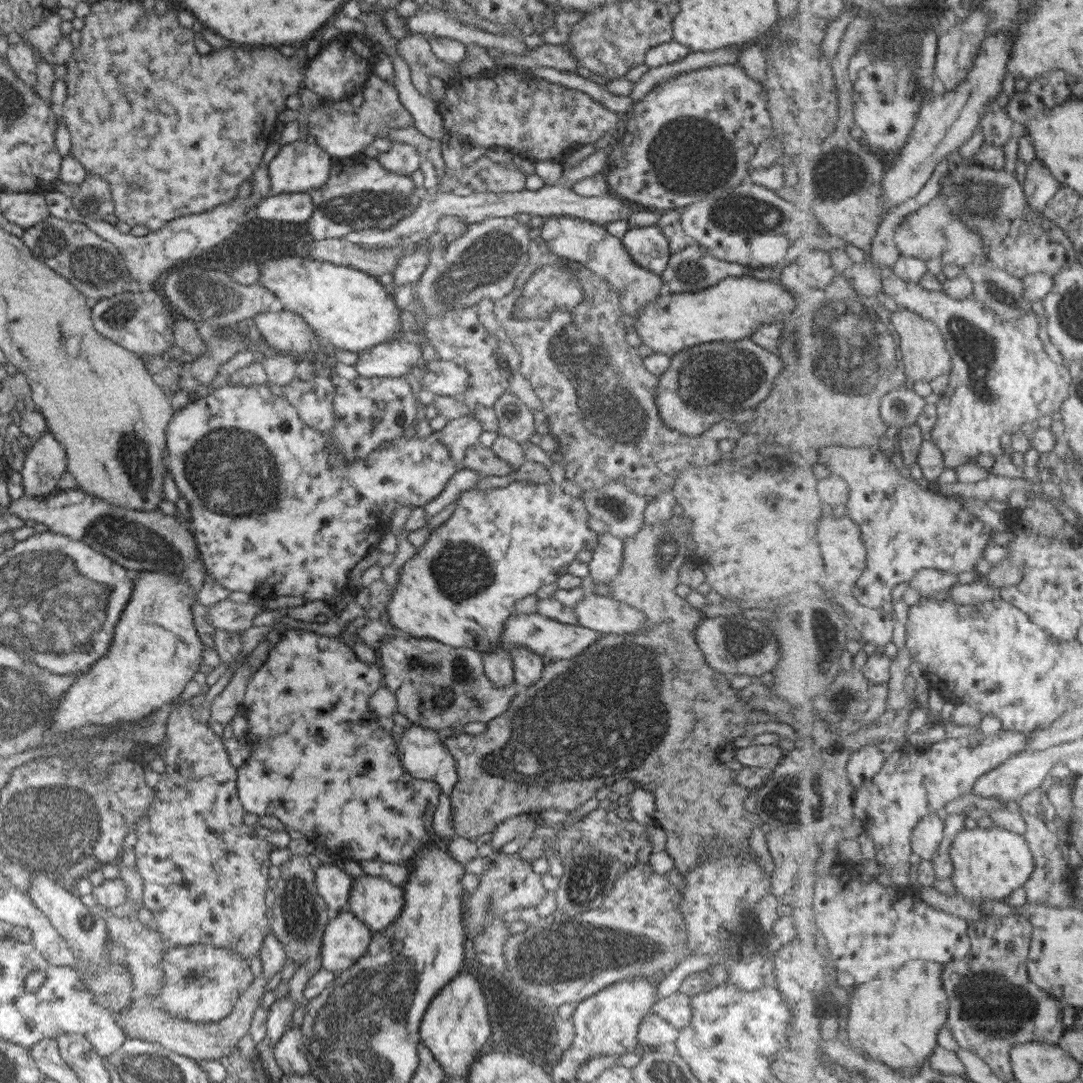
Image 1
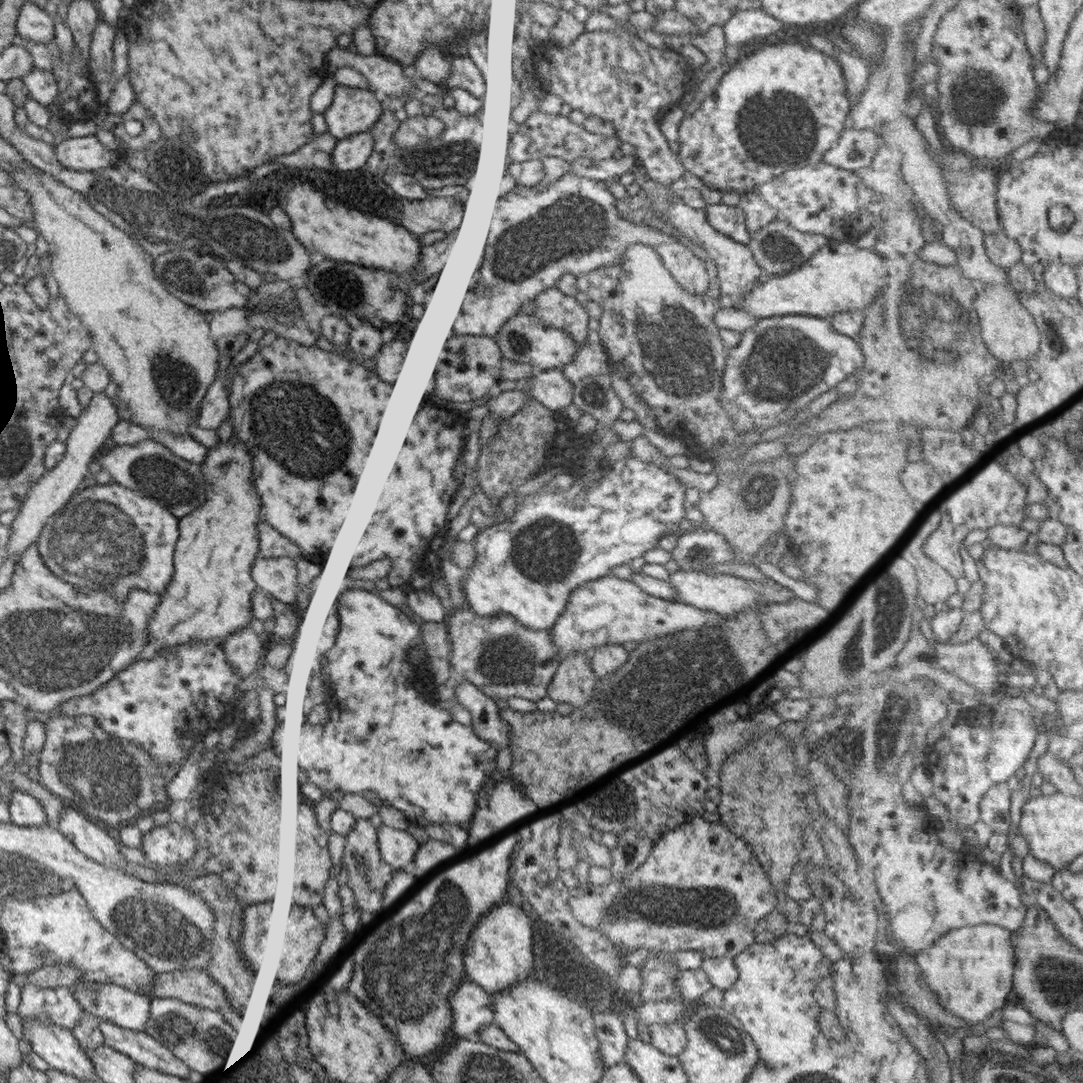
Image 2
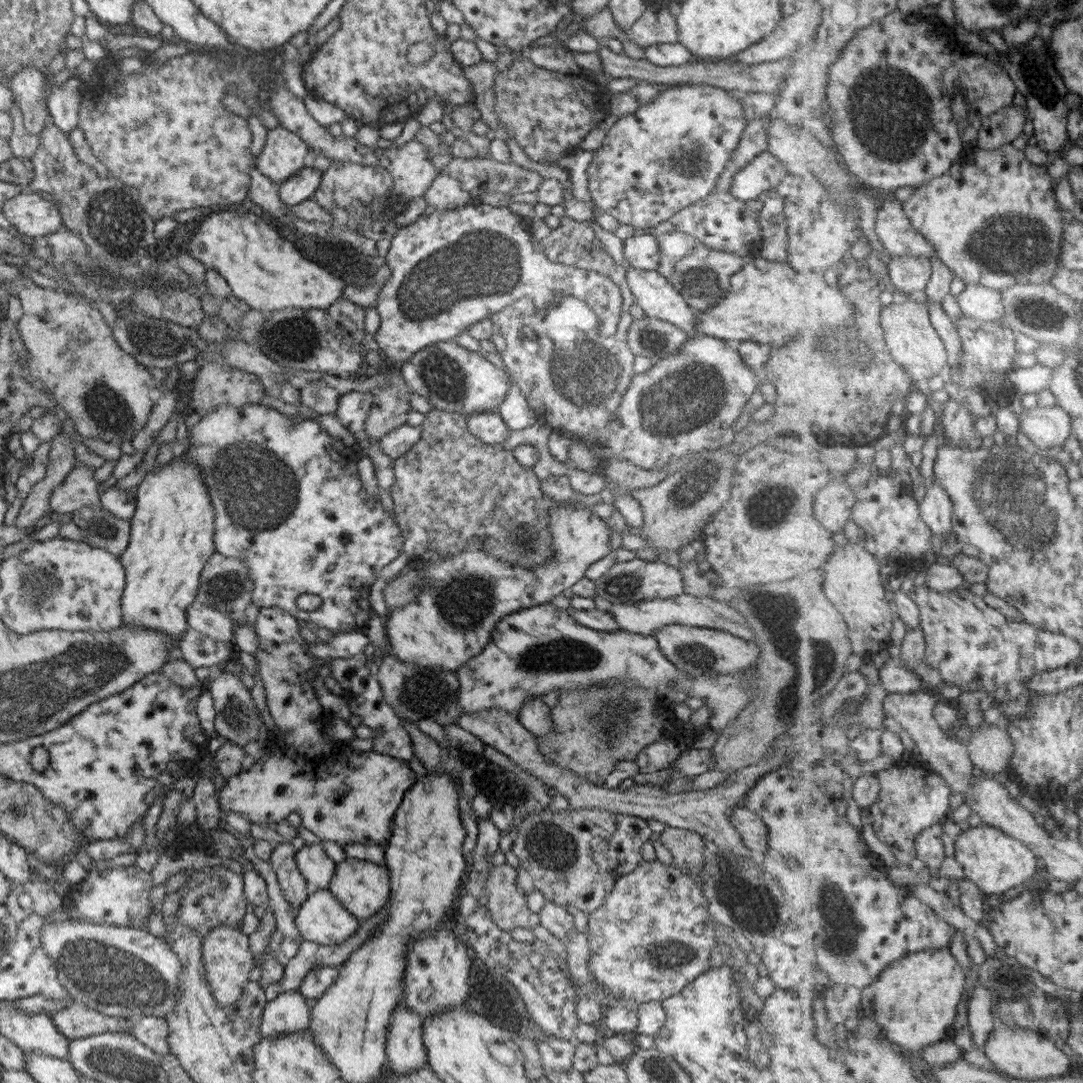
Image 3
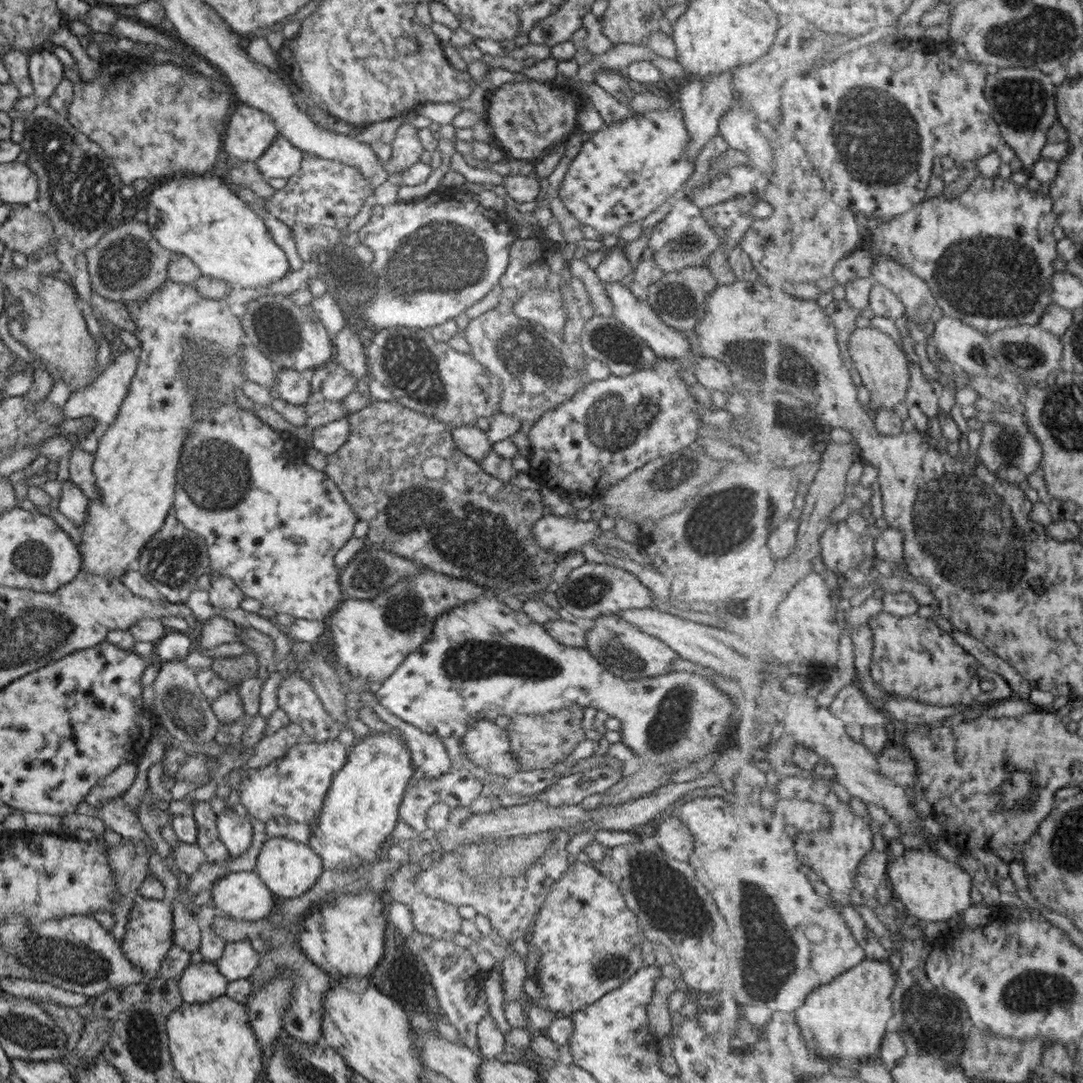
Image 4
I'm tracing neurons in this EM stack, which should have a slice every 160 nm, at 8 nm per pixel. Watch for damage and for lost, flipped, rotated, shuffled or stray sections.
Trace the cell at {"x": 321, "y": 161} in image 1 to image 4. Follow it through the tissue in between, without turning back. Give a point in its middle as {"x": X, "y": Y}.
{"x": 248, "y": 132}

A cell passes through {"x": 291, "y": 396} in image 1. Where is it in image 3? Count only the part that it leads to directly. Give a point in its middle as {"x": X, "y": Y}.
{"x": 352, "y": 410}

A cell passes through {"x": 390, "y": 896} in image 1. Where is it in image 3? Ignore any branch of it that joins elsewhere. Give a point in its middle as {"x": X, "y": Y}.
{"x": 363, "y": 888}

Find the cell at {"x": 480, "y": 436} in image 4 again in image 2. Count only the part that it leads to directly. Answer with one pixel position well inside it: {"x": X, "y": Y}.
{"x": 550, "y": 388}

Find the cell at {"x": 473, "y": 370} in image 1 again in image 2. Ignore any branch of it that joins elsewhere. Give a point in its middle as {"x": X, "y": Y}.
{"x": 560, "y": 312}

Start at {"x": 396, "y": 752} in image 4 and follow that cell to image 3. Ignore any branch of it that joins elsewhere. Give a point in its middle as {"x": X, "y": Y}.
{"x": 424, "y": 859}

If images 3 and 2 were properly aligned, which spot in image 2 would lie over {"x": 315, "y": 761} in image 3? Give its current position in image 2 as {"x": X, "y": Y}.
{"x": 387, "y": 727}

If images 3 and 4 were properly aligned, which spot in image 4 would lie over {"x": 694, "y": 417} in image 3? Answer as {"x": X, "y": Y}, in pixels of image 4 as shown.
{"x": 655, "y": 428}

